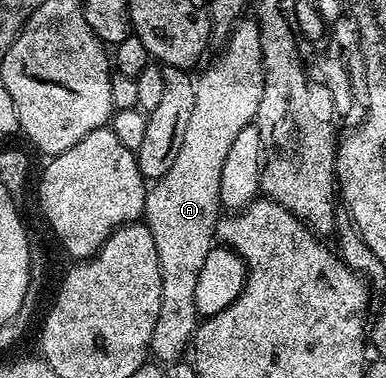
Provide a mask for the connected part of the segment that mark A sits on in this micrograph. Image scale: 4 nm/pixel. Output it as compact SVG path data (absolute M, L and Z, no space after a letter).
M246 18L235 24L225 41L222 56L215 58L214 65L202 77L197 77L194 86L196 106L192 106L192 118L184 130L184 142L180 142L180 154L176 154L176 162L172 162L168 174L153 181L146 194L144 222L152 230L152 239L156 242L162 287L160 314L150 343L153 359L158 362L177 361L183 355L181 352L191 347L200 323L195 304L196 278L216 240L224 158L228 158L236 134L255 123L264 94L266 70L262 66L262 29L250 20Z

